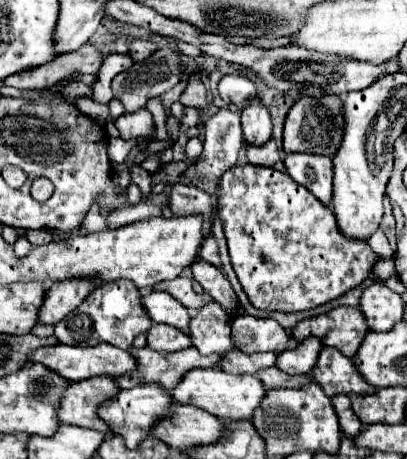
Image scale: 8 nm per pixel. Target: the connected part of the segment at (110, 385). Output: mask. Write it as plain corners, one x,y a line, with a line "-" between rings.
91,377
75,381
63,395
59,421
79,427
89,427
111,437
111,429
103,419
99,419
97,409
101,407
103,401
115,397
119,391
121,387
113,377

